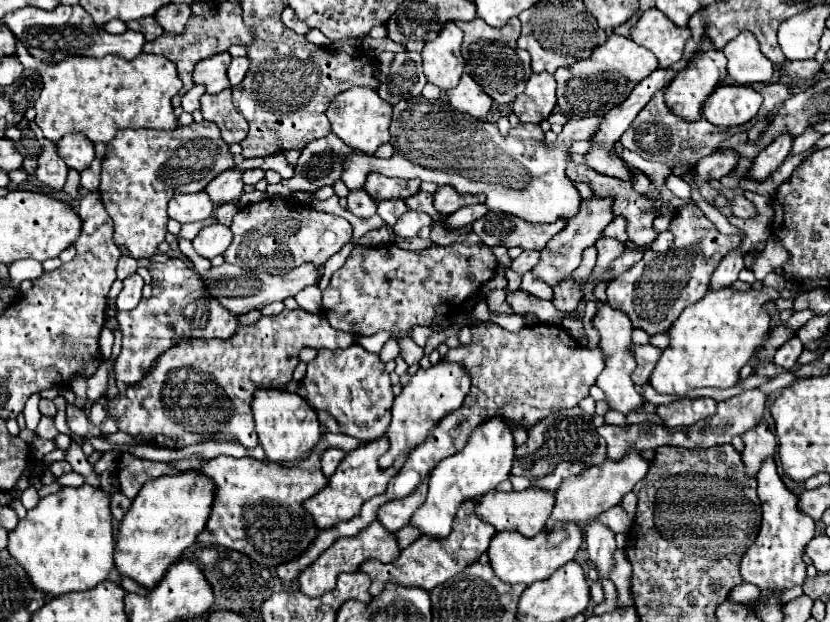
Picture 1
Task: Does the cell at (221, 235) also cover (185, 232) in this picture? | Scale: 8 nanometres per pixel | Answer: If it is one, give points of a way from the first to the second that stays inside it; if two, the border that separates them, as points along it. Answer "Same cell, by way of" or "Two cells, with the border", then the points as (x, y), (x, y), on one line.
Two cells, with the border (192, 241), (199, 234), (201, 228), (219, 223)

